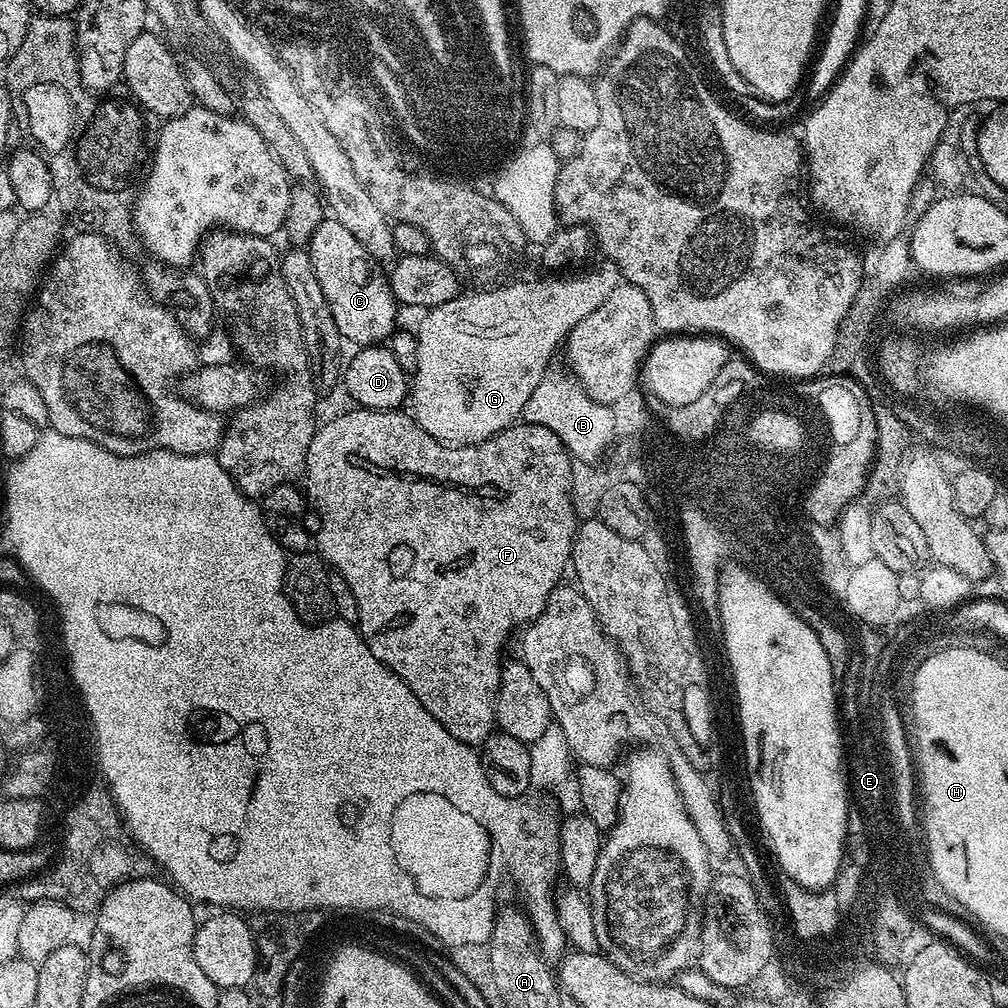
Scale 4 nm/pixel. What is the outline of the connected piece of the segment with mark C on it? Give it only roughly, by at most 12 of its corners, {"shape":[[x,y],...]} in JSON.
{"shape":[[334,218],[314,230],[314,274],[341,337],[398,328],[389,277]]}

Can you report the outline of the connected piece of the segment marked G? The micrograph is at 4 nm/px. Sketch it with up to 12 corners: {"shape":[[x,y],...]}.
{"shape":[[615,265],[461,294],[415,333],[420,426],[515,423]]}

